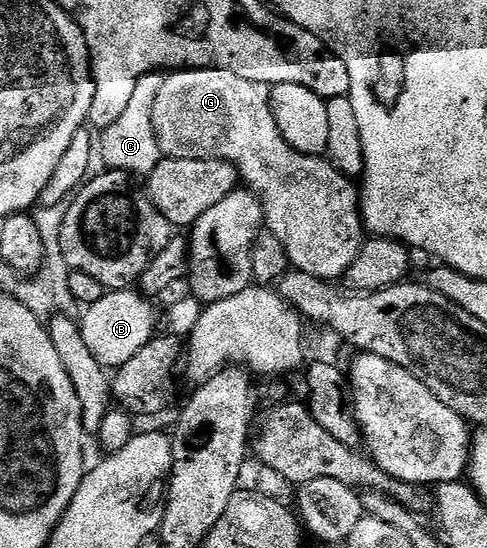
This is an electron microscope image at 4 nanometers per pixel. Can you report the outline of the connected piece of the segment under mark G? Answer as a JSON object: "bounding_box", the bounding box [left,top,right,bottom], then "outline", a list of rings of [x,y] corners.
{"bounding_box":[152,67,364,281],"outline":[[[213,67],[175,70],[163,78],[160,93],[154,97],[152,129],[165,158],[226,162],[234,166],[239,180],[261,199],[266,214],[265,230],[280,237],[293,270],[327,281],[349,276],[352,265],[362,256],[364,244],[359,188],[355,184],[353,187],[351,176],[337,171],[329,158],[305,155],[284,141],[276,117],[272,117],[267,92],[261,86],[243,83],[227,71],[215,71]]]}

